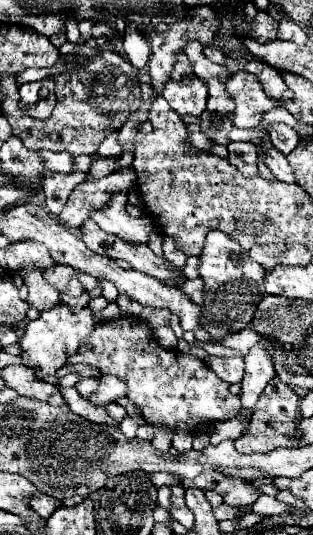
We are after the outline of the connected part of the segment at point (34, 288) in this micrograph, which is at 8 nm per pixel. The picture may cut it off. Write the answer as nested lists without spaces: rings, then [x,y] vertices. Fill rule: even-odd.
[[[24,265],[24,267],[30,267],[34,269],[32,273],[26,275],[24,283],[28,285],[28,305],[34,307],[36,311],[42,311],[42,309],[50,309],[50,307],[56,307],[60,305],[60,293],[48,285],[40,273],[40,269],[36,265]]]

